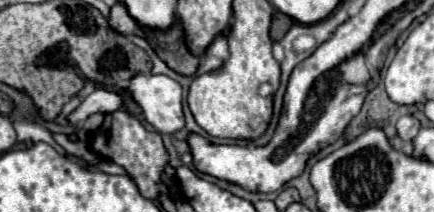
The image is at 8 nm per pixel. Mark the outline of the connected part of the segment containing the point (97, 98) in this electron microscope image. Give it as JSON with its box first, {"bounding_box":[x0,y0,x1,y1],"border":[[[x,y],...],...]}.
{"bounding_box":[68,88,122,124],"border":[[[98,88],[86,100],[82,100],[82,104],[74,112],[68,114],[68,122],[70,124],[78,124],[78,122],[84,122],[94,112],[110,114],[110,112],[116,112],[120,108],[122,108],[122,98],[116,92]]]}

